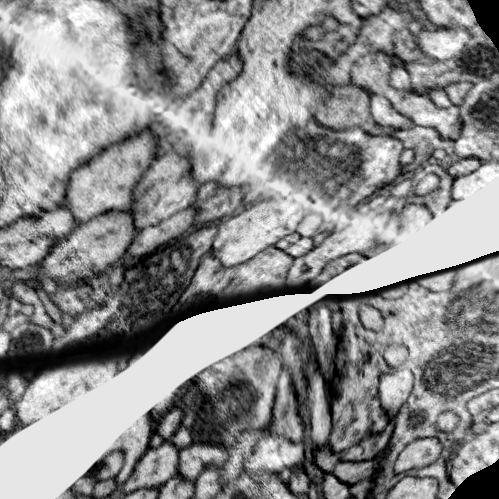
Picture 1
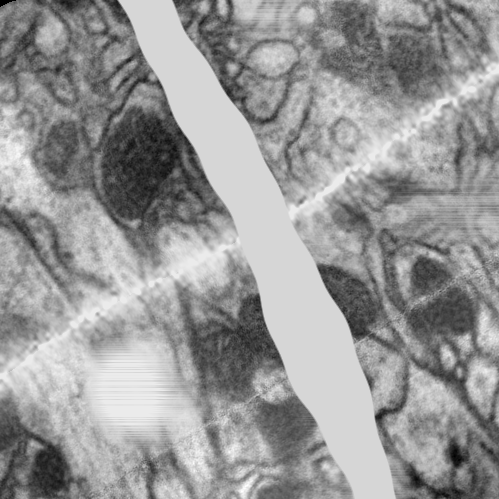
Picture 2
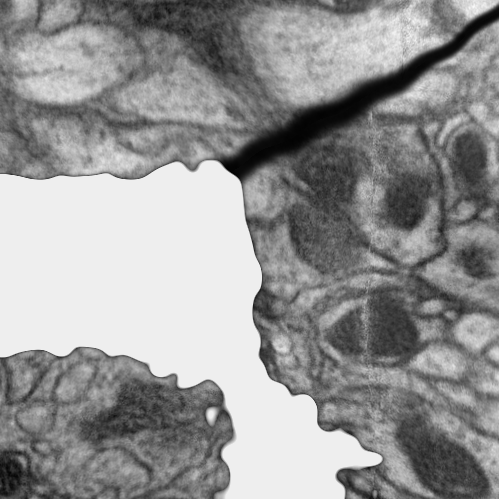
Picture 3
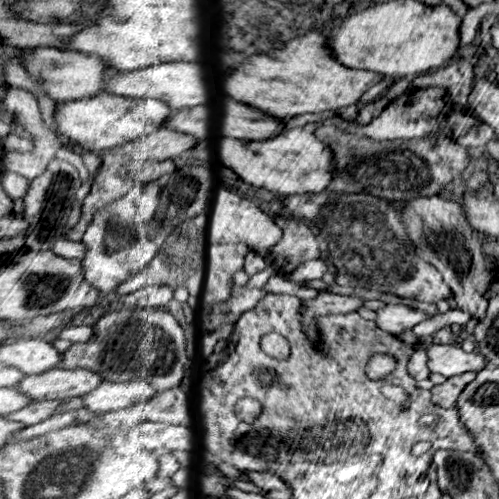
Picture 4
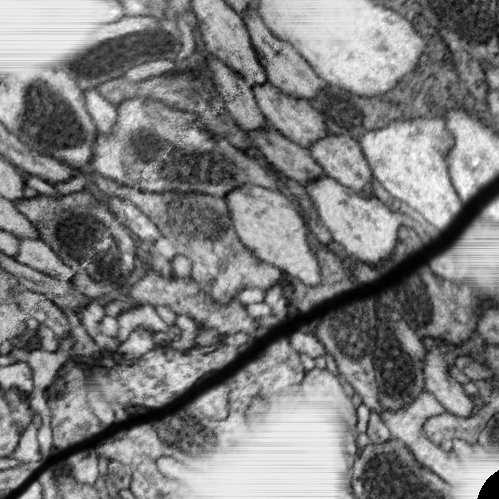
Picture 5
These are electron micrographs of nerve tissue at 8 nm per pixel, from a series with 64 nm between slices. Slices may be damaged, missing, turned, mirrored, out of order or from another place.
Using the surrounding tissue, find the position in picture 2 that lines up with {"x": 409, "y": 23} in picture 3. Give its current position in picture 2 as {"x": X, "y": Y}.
{"x": 105, "y": 496}

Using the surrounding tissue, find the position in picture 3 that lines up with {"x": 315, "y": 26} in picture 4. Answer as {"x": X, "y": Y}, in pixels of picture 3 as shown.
{"x": 176, "y": 26}

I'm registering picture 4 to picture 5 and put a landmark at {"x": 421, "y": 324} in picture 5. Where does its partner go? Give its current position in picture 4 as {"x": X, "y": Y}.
{"x": 420, "y": 182}

